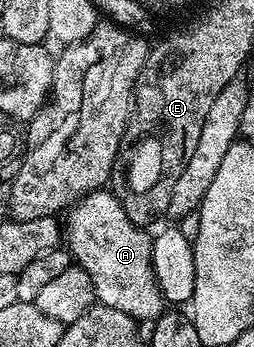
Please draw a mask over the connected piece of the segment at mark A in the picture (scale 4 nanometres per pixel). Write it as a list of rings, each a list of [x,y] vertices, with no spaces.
[[[103,187],[76,201],[66,217],[65,248],[74,264],[89,275],[96,302],[125,311],[125,315],[135,318],[136,322],[154,322],[164,312],[165,302],[151,262],[152,234],[147,234],[146,228],[134,225],[114,193]]]

